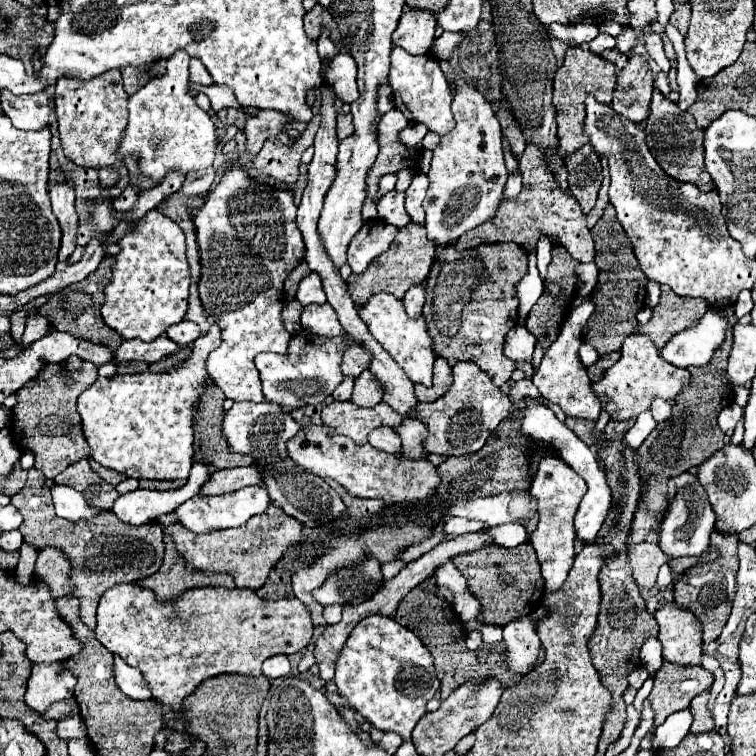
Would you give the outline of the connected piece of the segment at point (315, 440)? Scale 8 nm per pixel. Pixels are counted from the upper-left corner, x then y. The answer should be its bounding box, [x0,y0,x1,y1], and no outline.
[287,426,441,502]

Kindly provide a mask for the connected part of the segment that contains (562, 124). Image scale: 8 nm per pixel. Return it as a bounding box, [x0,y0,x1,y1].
[553,46,617,158]

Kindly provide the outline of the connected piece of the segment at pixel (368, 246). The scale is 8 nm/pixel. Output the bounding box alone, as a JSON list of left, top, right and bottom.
[347,220,397,274]

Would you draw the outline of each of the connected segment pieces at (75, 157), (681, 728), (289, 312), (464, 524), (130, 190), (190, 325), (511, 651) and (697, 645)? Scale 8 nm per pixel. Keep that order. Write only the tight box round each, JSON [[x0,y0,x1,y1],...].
[[55,70,127,168],[653,708,693,750],[283,300,303,334],[443,518,481,536],[113,186,139,212],[165,320,201,346],[503,616,539,674],[657,602,701,666]]

